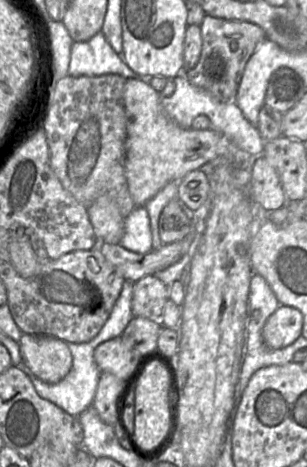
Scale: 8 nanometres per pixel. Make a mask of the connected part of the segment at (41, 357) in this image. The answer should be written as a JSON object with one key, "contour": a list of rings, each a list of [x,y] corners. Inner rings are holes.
{"contour":[[[22,334],[18,342],[22,363],[47,384],[60,382],[72,367],[68,344],[49,335]]]}

